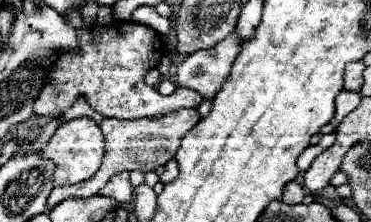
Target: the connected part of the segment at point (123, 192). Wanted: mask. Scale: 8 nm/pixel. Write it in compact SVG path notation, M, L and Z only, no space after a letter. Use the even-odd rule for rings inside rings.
M116 173L102 189L100 189L100 195L106 195L106 197L112 197L116 199L118 203L128 203L132 201L132 195L134 195L134 187L130 185L130 173Z

